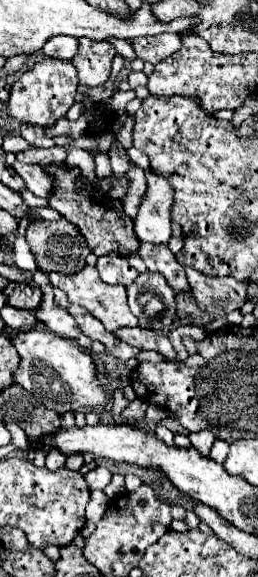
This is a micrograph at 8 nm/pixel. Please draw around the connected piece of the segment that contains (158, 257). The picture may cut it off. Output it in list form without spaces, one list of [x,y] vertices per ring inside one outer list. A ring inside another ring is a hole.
[[[144,242],[144,244],[140,244],[138,254],[150,272],[158,272],[166,278],[166,282],[170,282],[170,286],[176,294],[190,290],[188,282],[186,282],[186,272],[176,262],[176,258],[168,246],[154,246],[154,244]]]

